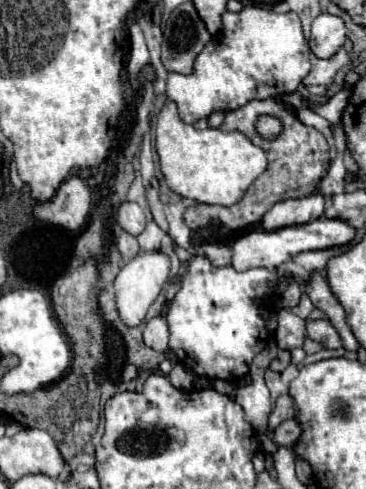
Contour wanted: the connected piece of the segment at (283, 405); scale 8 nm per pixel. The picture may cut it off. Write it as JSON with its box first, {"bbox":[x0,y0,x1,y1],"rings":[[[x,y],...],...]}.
{"bbox":[269,395,295,429],"rings":[[[283,395],[283,397],[279,397],[279,399],[277,399],[275,409],[273,409],[273,413],[269,415],[269,429],[279,427],[279,423],[281,423],[281,421],[291,419],[291,417],[295,417],[293,399],[291,399],[289,395]]]}

